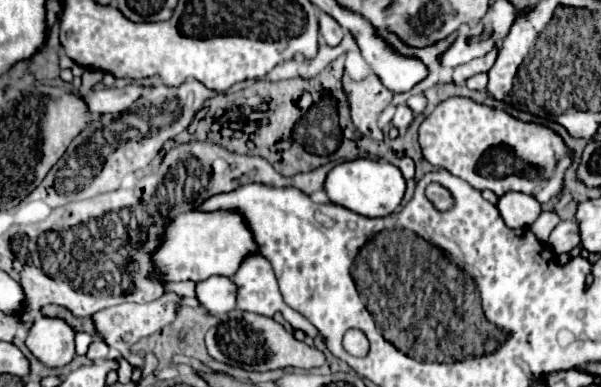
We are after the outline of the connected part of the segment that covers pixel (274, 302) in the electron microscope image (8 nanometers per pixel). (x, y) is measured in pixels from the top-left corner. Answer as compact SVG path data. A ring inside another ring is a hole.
M260 254L248 256L248 258L242 262L240 270L232 276L232 280L234 280L236 286L238 286L238 308L240 308L240 310L254 312L254 314L262 314L262 316L274 316L276 312L280 312L280 314L292 324L292 328L306 332L310 338L314 338L314 336L318 334L318 330L308 322L308 318L302 318L302 314L298 314L296 310L290 310L290 306L286 306L282 294L278 292L278 282L276 282L274 270L272 270L270 262L268 262L264 256L260 256Z

